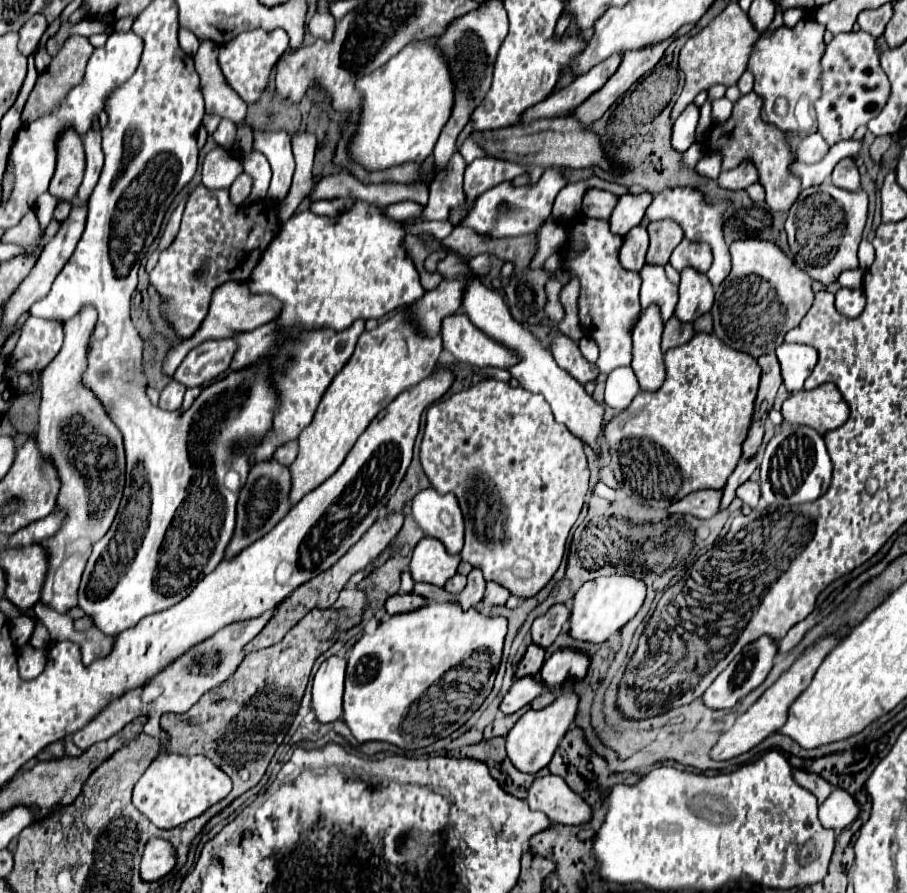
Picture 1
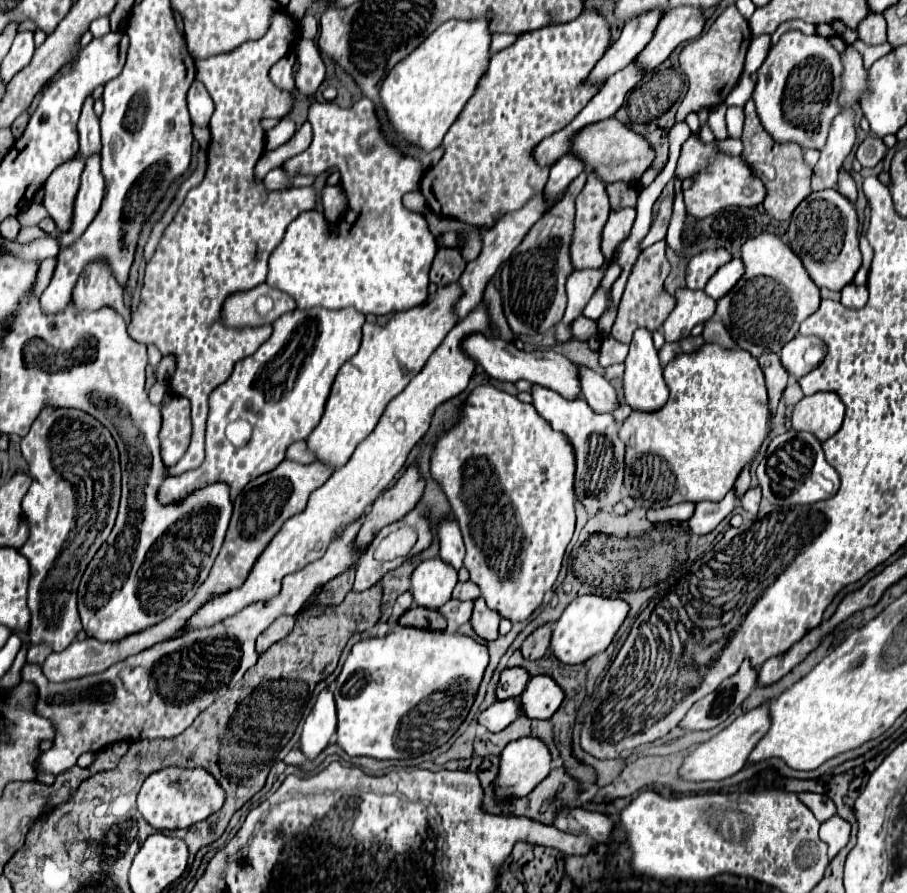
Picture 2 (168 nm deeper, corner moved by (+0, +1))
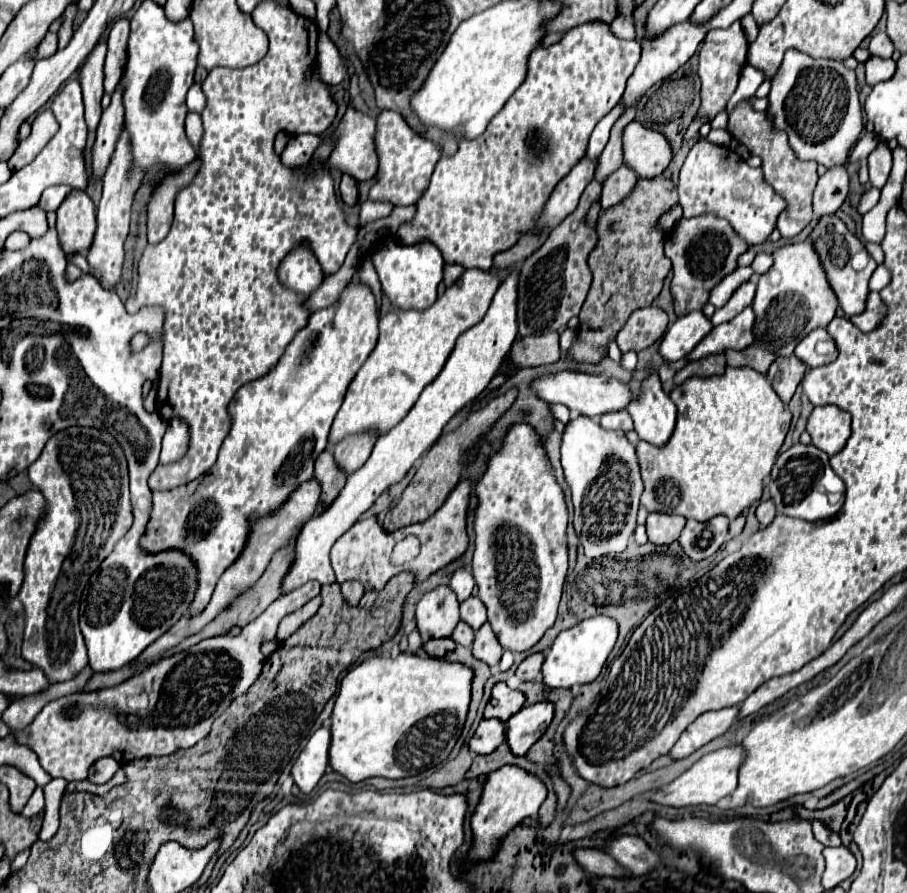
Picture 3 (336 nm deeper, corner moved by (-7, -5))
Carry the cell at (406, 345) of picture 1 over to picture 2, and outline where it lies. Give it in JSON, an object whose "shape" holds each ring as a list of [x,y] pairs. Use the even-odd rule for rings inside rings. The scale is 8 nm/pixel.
{"shape":[[[450,283],[446,287],[438,287],[434,297],[430,297],[426,303],[394,313],[384,327],[378,323],[364,325],[360,351],[338,371],[324,417],[308,437],[308,447],[312,453],[316,453],[318,461],[340,469],[350,459],[356,445],[374,431],[386,405],[404,391],[448,331],[458,323],[458,317],[454,317],[458,297],[462,297],[462,287],[458,283]]]}

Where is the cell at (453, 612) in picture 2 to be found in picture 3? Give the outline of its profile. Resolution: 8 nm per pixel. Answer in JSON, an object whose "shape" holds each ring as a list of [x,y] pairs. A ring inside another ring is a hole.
{"shape":[[[459,621],[457,627],[455,627],[455,631],[453,631],[453,635],[451,635],[451,639],[455,643],[465,645],[465,647],[469,647],[473,643],[473,637],[475,637],[475,631],[465,621]]]}

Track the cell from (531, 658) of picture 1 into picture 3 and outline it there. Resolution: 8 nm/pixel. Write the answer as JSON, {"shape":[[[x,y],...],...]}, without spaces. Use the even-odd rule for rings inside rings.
{"shape":[[[497,683],[485,707],[485,717],[507,721],[511,715],[515,715],[523,707],[523,703],[525,703],[525,695],[521,691],[509,689],[507,683]]]}

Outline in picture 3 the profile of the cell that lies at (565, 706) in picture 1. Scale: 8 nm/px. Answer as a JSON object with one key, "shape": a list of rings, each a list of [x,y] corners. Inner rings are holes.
{"shape":[[[505,765],[493,773],[489,773],[489,779],[483,787],[481,801],[471,817],[471,829],[473,829],[473,847],[469,851],[469,859],[481,861],[481,859],[491,859],[497,843],[507,835],[509,829],[513,829],[517,823],[521,823],[527,817],[537,815],[541,803],[547,797],[547,787],[545,783],[535,775],[525,771],[519,765]]]}

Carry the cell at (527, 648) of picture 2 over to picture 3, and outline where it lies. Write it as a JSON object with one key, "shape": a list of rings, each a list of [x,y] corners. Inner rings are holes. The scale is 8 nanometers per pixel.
{"shape":[[[531,653],[529,657],[525,657],[519,667],[517,667],[517,677],[521,681],[539,681],[541,679],[541,667],[543,667],[543,653]]]}

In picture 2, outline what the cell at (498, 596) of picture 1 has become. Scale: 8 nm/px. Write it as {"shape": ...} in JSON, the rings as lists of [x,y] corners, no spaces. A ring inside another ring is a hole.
{"shape":[[[482,597],[474,603],[474,613],[472,613],[470,623],[472,623],[472,629],[476,631],[476,635],[482,637],[484,641],[494,641],[498,637],[500,617],[498,617],[498,613],[494,613],[492,609],[486,607]]]}

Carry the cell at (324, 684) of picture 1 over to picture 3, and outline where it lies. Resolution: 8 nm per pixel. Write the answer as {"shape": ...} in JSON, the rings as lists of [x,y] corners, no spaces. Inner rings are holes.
{"shape":[[[323,725],[311,735],[309,743],[297,757],[291,773],[303,793],[309,793],[325,773],[329,765],[329,745],[331,745],[331,729]]]}

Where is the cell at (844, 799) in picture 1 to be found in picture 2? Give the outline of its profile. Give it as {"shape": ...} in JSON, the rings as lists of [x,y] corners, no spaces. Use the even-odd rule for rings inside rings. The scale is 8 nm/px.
{"shape":[[[834,815],[830,821],[822,823],[822,827],[820,827],[820,839],[828,845],[828,857],[834,859],[838,855],[838,851],[848,845],[850,823],[846,823],[842,817]]]}

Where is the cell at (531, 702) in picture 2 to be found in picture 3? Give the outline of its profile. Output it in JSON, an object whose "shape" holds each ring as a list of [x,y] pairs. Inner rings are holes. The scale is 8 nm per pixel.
{"shape":[[[539,701],[525,705],[507,721],[507,743],[515,755],[523,755],[529,747],[547,731],[553,721],[555,705],[551,701]]]}

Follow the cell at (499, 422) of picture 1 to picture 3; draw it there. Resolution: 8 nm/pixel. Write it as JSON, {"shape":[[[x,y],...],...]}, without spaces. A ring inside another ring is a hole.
{"shape":[[[521,421],[513,423],[507,429],[501,441],[501,449],[489,455],[487,467],[475,483],[475,495],[477,495],[477,507],[473,511],[475,551],[471,571],[479,587],[477,595],[487,607],[489,623],[503,649],[509,649],[513,653],[525,651],[533,647],[543,637],[543,633],[555,623],[561,587],[567,575],[569,555],[565,543],[569,523],[565,491],[555,477],[543,439],[533,425]]]}

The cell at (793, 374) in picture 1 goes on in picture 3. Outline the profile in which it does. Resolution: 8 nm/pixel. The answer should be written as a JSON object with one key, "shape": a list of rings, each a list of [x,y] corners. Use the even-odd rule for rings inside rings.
{"shape":[[[825,329],[811,331],[811,333],[795,347],[795,357],[797,357],[799,361],[803,361],[807,367],[821,367],[821,365],[831,363],[831,361],[833,361],[831,355],[819,355],[819,353],[815,351],[815,345],[817,345],[819,341],[825,341],[825,339],[829,339],[829,335],[827,335]]]}

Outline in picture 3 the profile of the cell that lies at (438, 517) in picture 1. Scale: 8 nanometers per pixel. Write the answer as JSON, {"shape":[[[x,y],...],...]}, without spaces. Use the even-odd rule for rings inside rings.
{"shape":[[[459,567],[459,569],[453,571],[453,577],[451,577],[449,587],[453,587],[453,591],[457,593],[457,599],[459,601],[465,601],[471,595],[473,585],[475,585],[475,581],[473,581],[473,575],[471,575],[469,569]]]}

